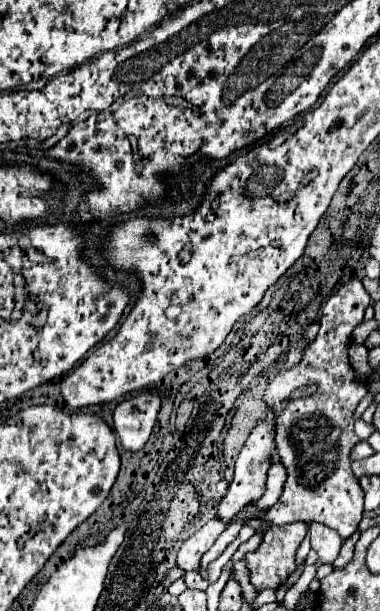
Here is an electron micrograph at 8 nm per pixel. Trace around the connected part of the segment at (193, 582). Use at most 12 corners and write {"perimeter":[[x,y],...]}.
{"perimeter":[[197,571],[186,572],[183,579],[190,589],[205,591],[212,584]]}

